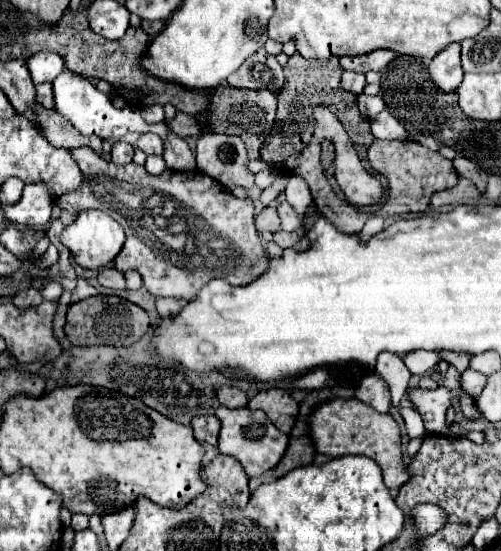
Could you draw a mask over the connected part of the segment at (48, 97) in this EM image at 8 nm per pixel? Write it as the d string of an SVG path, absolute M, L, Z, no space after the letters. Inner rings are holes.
M41 83L41 85L37 85L37 101L39 101L45 109L53 109L53 107L55 107L53 85L51 85L51 83Z

